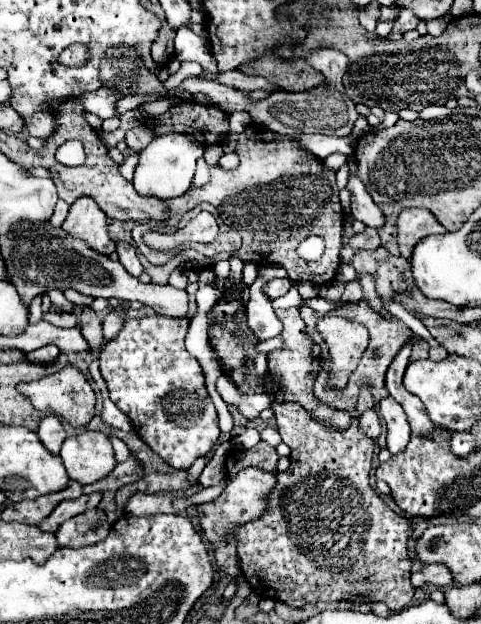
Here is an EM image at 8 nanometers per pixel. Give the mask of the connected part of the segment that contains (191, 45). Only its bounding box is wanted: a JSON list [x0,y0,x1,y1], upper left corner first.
[175,27,219,75]

